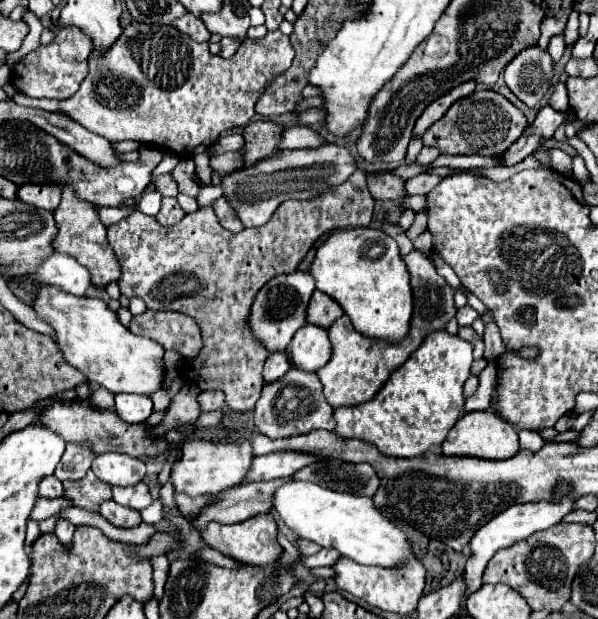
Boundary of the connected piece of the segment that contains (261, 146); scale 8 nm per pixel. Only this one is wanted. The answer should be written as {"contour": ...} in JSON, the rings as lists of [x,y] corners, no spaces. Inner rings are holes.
{"contour":[[[269,121],[249,123],[243,131],[245,137],[245,163],[253,165],[277,151],[277,143],[283,135],[283,127]]]}

